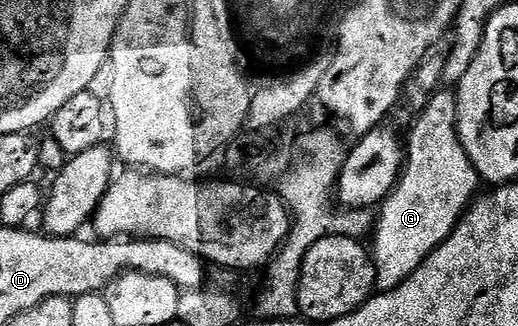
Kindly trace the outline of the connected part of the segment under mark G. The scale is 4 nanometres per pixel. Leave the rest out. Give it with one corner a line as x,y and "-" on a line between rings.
437,91
429,97
428,101
419,110
420,118
412,125
412,134
406,137
406,160
403,164
403,172
396,185
393,187
392,192
385,198
379,206
378,216
374,221
374,232
370,237
370,252
373,263
376,265
376,289
383,291
386,289
393,289
398,287
401,283
408,278
416,268
426,260
429,255
438,248
439,245
445,241
448,236
454,231
454,227
459,223
460,218
463,217
464,212
467,211
469,205
472,204
474,198
477,196
478,178
476,176
476,168
470,163
470,159
466,155
466,151
460,142
460,136
456,130
456,94
452,91

